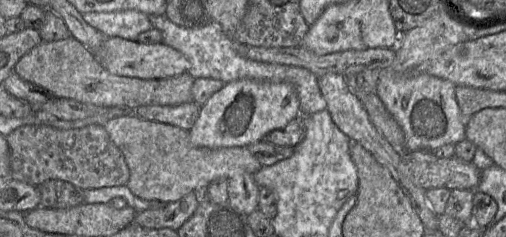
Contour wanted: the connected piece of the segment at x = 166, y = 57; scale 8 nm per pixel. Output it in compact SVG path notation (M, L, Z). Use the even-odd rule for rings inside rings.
M120 37L106 38L103 45L93 52L97 61L111 74L140 79L165 79L189 70L187 58L178 50L164 44L143 44Z

